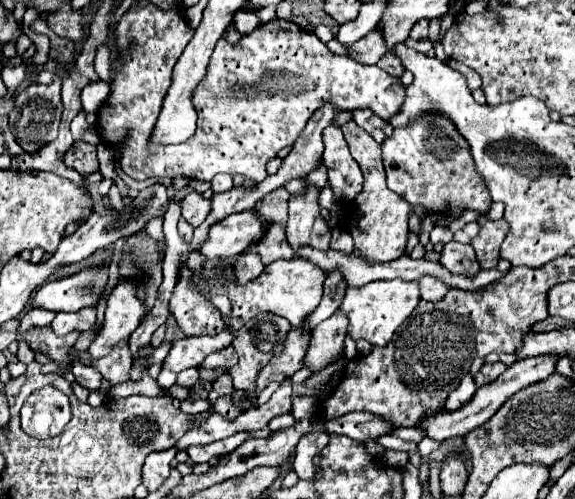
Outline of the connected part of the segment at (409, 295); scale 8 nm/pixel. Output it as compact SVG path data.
M389 279L389 281L371 281L365 287L349 287L347 295L341 303L341 311L349 317L347 335L355 341L365 339L371 345L387 345L393 339L395 329L407 319L409 313L417 307L421 299L419 283L403 281L403 279Z

